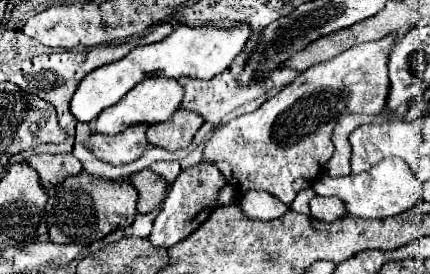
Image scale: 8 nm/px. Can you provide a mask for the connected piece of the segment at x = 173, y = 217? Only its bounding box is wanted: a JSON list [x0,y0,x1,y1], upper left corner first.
[148,161,226,247]

